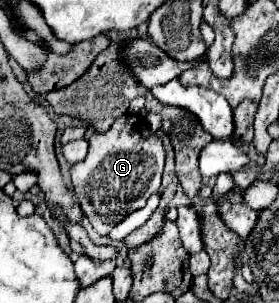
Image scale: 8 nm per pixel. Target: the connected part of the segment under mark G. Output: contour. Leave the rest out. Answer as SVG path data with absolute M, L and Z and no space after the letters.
M125 113L109 131L89 137L89 153L71 167L73 189L83 213L99 235L107 235L129 213L141 209L149 195L161 187L165 149L161 139L149 129L143 115Z

